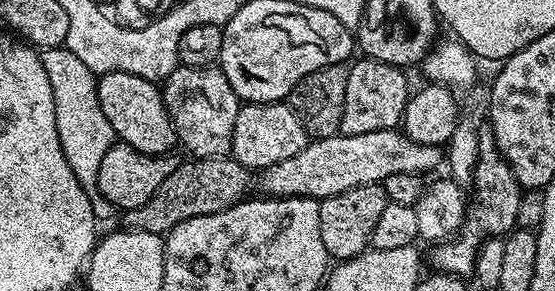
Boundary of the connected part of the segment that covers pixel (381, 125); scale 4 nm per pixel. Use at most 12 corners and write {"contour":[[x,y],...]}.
{"contour":[[349,66],[341,133],[398,129],[411,93],[400,66]]}

